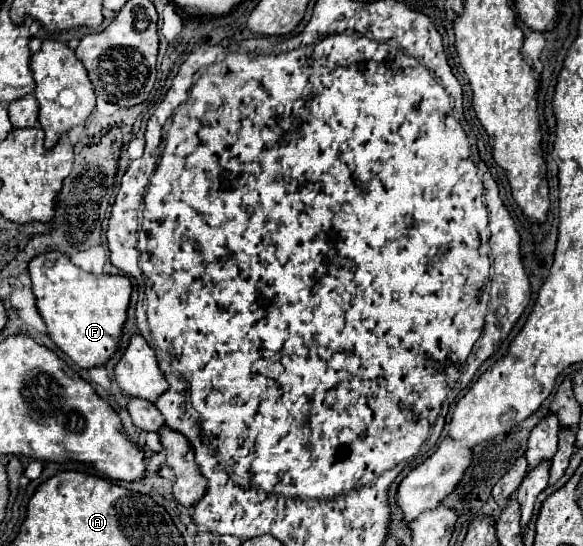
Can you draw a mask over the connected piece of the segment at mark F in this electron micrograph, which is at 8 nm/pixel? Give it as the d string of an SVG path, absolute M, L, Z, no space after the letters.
M60 251L34 257L28 271L32 277L36 307L46 323L48 337L82 369L106 365L122 339L122 327L132 293L130 279L122 275L86 273Z

